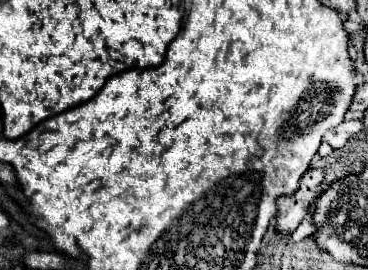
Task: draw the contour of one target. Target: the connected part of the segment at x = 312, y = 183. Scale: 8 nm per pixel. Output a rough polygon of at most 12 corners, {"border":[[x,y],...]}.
{"border":[[308,169],[292,197],[278,199],[276,231],[294,231],[308,215],[324,179]]}

